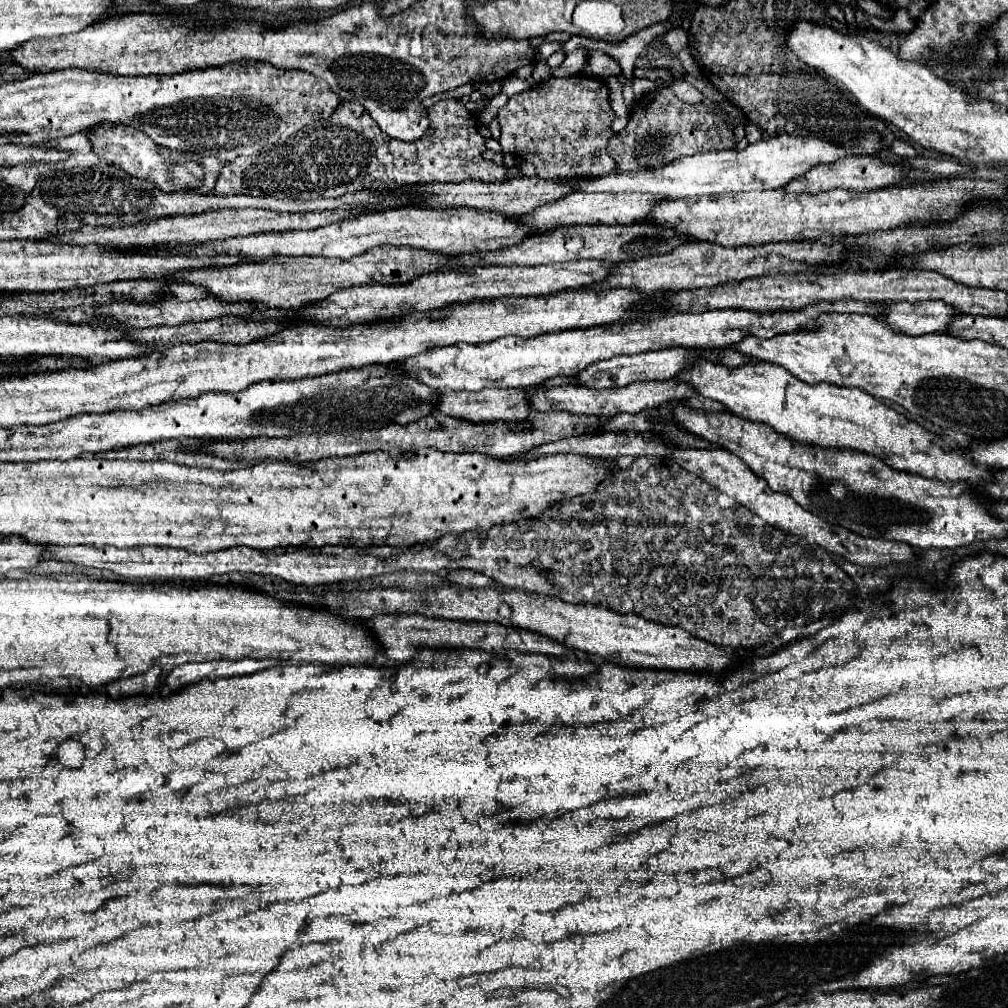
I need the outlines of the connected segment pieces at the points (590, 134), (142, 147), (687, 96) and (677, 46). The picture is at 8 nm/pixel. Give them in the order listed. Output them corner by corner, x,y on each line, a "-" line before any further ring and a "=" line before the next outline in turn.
572,75
566,79
548,79
540,85
534,85
530,91
512,95
508,103
498,111
498,123
502,131
500,145
504,153
512,153
526,161
532,161
536,165
538,177
542,179
566,179
584,173
606,175
616,169
614,159
610,159
606,151
608,139
616,135
612,131
612,119
614,111
608,99
608,85
604,81
584,75
=
98,123
98,127
92,127
88,131
88,135
90,135
92,151
98,157
106,159
108,165
114,165
116,169
122,169
132,177
146,179
146,181
154,183
160,191
166,191
166,193
196,191
202,185
202,165
200,163
194,163
190,159
168,163
158,153
158,145
146,133
142,133
134,127
126,127
126,125
120,125
120,123
118,123
118,127
110,127
110,123
=
678,79
678,81
674,81
672,83
672,91
674,91
674,95
678,97
678,99
682,99
682,101
686,101
686,103
700,103
704,97
702,97
702,93
694,87
694,85
690,85
688,81
682,81
682,79
=
672,29
664,35
664,43
674,51
678,53
682,47
688,45
688,37
686,37
686,31
684,29

